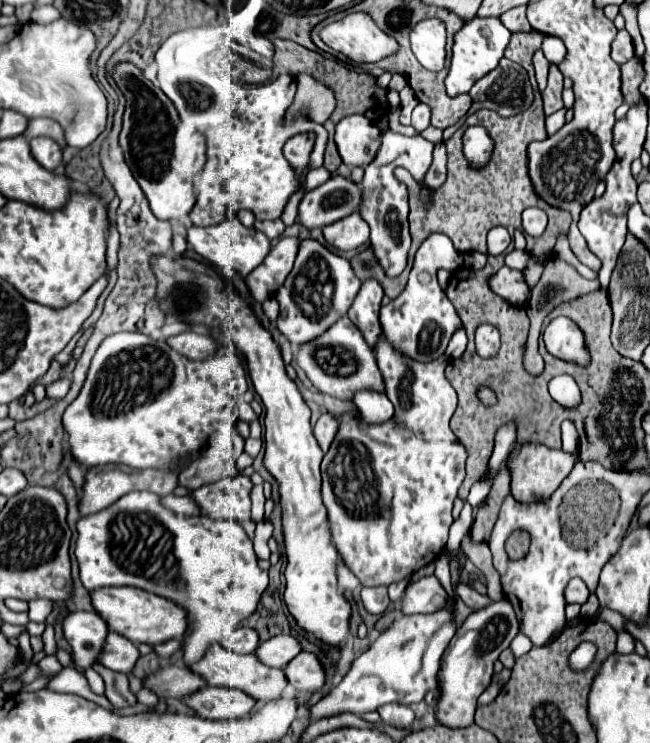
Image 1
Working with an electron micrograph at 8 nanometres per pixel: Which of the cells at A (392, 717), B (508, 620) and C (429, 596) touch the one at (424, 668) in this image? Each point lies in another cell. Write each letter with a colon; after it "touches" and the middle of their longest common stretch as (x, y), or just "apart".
A: touches (393, 702)
B: touches (441, 657)
C: touches (422, 613)

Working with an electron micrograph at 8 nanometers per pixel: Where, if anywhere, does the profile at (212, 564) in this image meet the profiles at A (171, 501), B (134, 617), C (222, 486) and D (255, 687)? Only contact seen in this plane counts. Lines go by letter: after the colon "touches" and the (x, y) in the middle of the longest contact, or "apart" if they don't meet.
A: touches (176, 512)
B: touches (155, 594)
C: touches (213, 518)
D: touches (203, 655)

